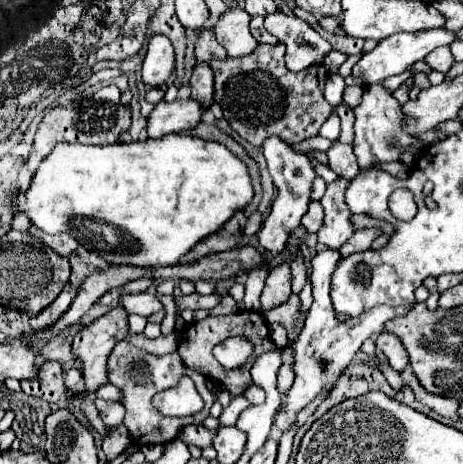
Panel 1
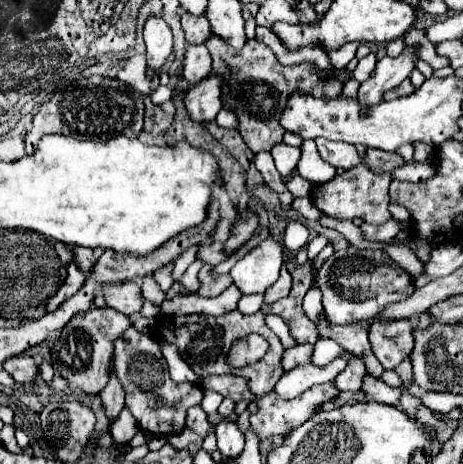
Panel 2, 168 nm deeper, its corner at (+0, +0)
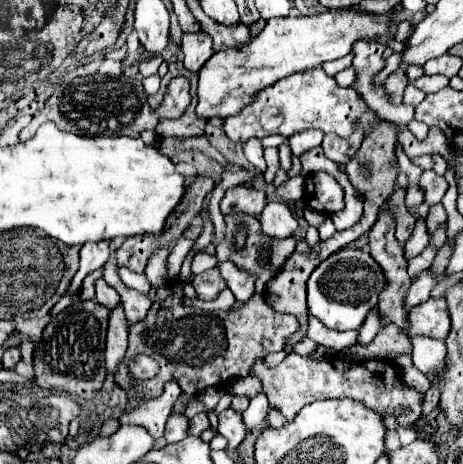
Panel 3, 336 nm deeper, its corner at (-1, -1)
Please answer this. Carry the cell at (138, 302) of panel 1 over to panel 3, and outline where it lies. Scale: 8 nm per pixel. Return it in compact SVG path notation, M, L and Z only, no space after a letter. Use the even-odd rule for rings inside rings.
M97 279L97 283L95 283L95 291L97 291L95 299L97 299L101 305L105 305L105 307L109 307L109 309L117 307L117 303L119 303L119 295L117 295L117 291L115 291L113 287L109 287L103 279Z

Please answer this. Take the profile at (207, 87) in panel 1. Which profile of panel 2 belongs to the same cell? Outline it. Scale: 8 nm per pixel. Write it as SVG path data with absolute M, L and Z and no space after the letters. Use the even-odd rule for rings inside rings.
M204 44L188 46L182 62L182 76L190 82L190 86L194 86L206 78L208 72L212 72L212 58L208 54L208 48Z

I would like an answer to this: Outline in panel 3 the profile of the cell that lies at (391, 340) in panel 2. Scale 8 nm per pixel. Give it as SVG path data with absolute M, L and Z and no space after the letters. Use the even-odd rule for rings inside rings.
M385 207L379 211L379 219L377 223L373 225L373 229L369 231L369 245L371 245L371 255L373 259L383 267L385 271L385 279L387 279L387 287L385 291L379 295L379 303L377 303L377 309L379 309L379 317L383 319L383 323L393 323L397 325L405 335L409 335L405 331L405 327L409 325L409 307L405 307L405 295L411 287L411 277L407 273L407 259L405 259L405 251L403 247L397 243L395 239L395 225L393 225L393 219L391 215L385 211Z

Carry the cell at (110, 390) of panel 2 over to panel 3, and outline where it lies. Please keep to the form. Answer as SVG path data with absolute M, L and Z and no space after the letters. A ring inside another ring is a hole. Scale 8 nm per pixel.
M121 305L109 315L109 331L107 331L107 349L105 349L105 365L109 373L117 373L121 359L125 357L127 347L127 321Z

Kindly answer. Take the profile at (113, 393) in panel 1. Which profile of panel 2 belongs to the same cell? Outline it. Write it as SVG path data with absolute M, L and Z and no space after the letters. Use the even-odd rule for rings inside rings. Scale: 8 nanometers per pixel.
M127 408L121 411L110 427L111 436L117 444L129 443L138 430L138 424Z

